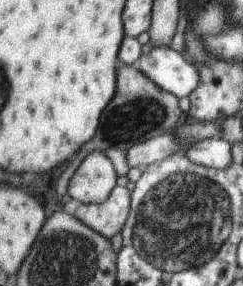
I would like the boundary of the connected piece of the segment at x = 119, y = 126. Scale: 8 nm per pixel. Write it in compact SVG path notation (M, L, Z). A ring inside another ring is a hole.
M119 63L116 84L115 96L107 104L107 110L103 112L103 118L99 122L99 132L89 144L83 146L79 158L85 158L93 150L106 151L111 146L119 150L127 150L156 136L171 133L183 114L177 96L161 90L153 80L143 76L143 72L136 66Z

